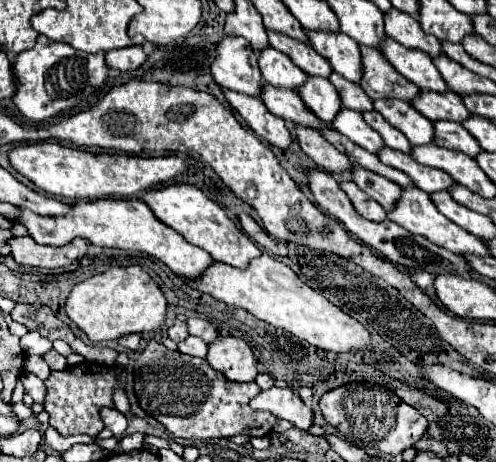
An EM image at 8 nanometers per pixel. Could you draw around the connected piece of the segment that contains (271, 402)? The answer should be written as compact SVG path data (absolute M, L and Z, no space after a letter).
M272 386L270 390L264 390L254 400L250 400L250 406L254 410L272 412L278 418L292 422L300 430L308 430L314 424L312 410L300 400L298 392L292 388Z

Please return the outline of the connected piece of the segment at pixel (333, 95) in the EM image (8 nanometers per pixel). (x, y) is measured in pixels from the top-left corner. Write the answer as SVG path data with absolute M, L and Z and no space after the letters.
M310 76L298 94L302 102L324 122L332 122L342 110L342 100L338 100L338 92L334 92L334 86L326 78Z

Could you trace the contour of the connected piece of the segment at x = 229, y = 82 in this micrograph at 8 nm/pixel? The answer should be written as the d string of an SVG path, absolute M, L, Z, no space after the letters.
M226 36L218 42L218 56L212 62L214 80L238 94L262 96L264 80L258 68L258 54L240 36Z

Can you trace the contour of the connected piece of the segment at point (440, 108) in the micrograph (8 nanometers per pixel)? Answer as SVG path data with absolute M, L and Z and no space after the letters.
M420 92L422 96L418 96L412 106L422 112L428 120L438 122L438 120L452 120L452 122L464 122L468 120L472 114L464 108L462 98L456 92Z

